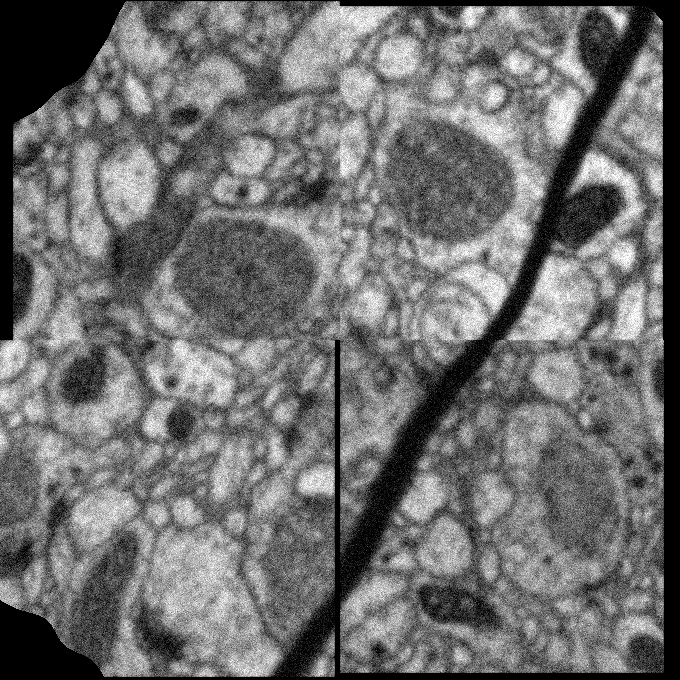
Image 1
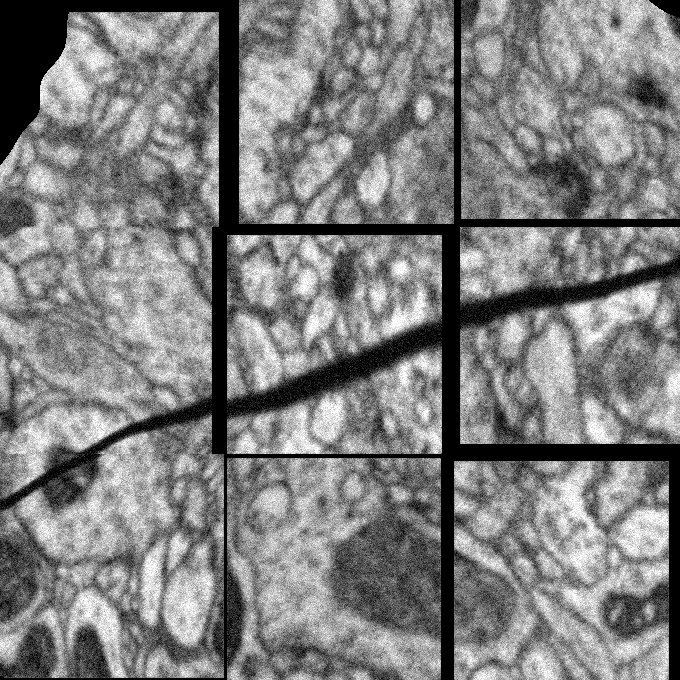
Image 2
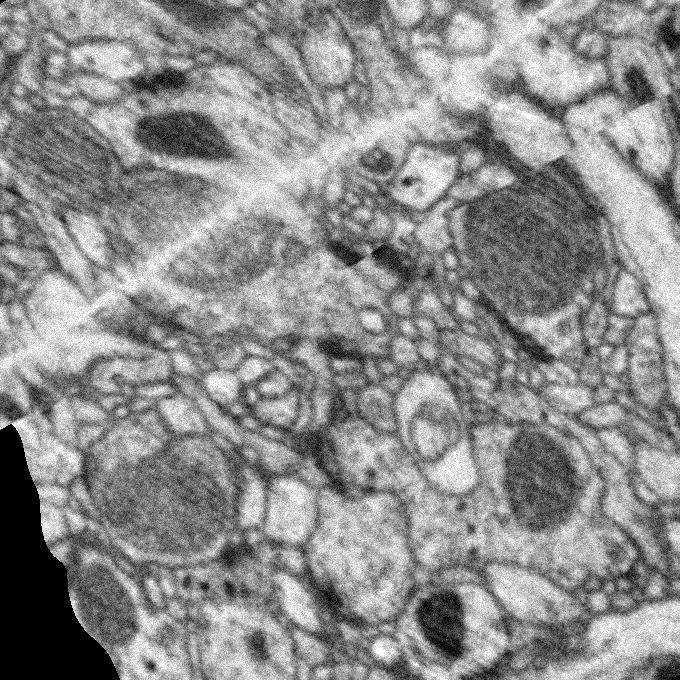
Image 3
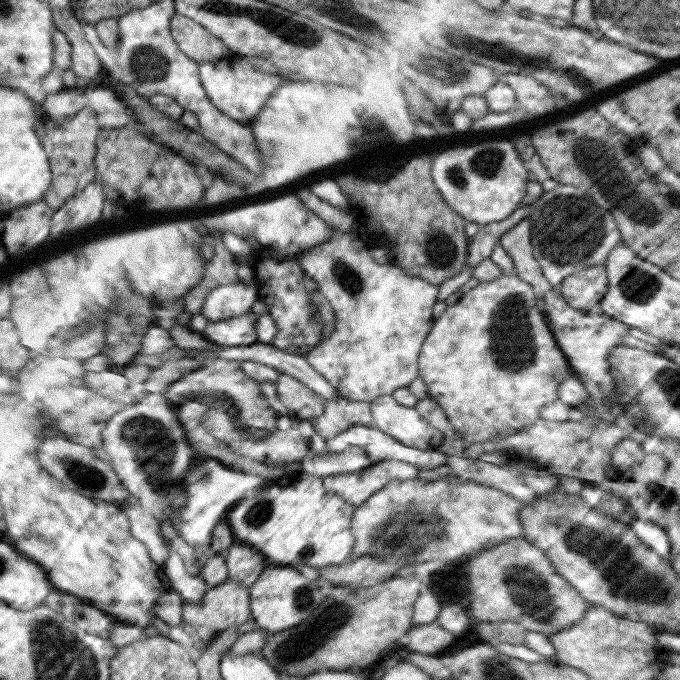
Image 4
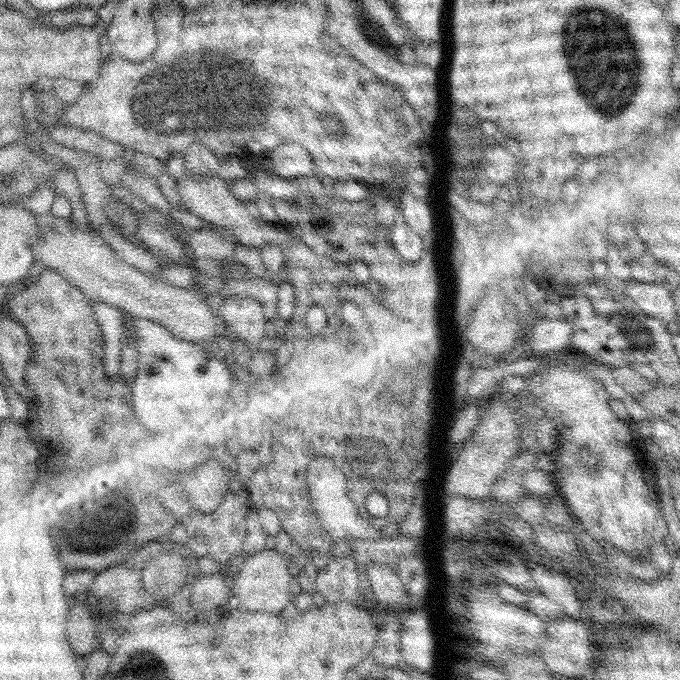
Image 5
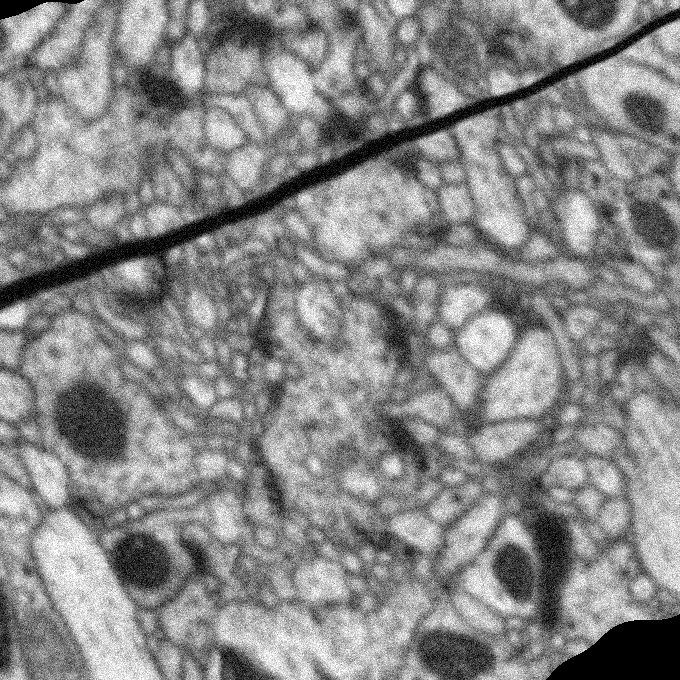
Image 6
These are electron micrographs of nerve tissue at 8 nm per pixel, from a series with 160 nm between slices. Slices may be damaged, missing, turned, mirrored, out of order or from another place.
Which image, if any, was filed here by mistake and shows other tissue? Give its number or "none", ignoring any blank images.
4

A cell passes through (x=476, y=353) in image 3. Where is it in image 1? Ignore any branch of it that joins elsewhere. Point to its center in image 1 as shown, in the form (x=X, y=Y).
(x=353, y=265)

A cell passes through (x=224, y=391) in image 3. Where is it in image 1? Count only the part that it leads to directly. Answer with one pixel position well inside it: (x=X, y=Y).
(x=425, y=494)

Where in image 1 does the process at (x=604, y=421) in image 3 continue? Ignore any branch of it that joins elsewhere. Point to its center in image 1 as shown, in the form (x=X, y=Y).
(x=354, y=83)

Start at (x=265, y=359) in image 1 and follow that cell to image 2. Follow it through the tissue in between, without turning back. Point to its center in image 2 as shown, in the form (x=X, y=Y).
(x=549, y=360)

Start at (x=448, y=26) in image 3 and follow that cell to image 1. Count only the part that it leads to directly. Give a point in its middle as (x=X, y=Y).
(x=11, y=356)

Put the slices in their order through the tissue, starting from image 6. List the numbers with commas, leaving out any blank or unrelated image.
6, 5, 2, 1, 3

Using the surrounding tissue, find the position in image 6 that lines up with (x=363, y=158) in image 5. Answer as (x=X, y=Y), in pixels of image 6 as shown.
(x=324, y=128)

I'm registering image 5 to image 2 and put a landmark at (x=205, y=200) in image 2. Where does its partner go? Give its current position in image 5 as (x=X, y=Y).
(x=598, y=381)

